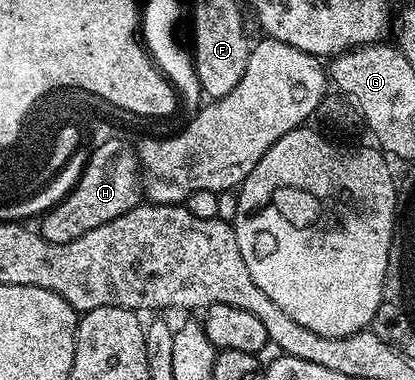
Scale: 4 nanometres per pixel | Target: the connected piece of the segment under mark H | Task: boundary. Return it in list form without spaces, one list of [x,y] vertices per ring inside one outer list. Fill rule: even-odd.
[[[128,139],[121,142],[103,142],[89,153],[79,182],[59,203],[40,217],[39,231],[47,242],[62,244],[71,242],[95,226],[103,226],[119,218],[131,208],[136,208],[143,192],[139,171],[139,152]]]

